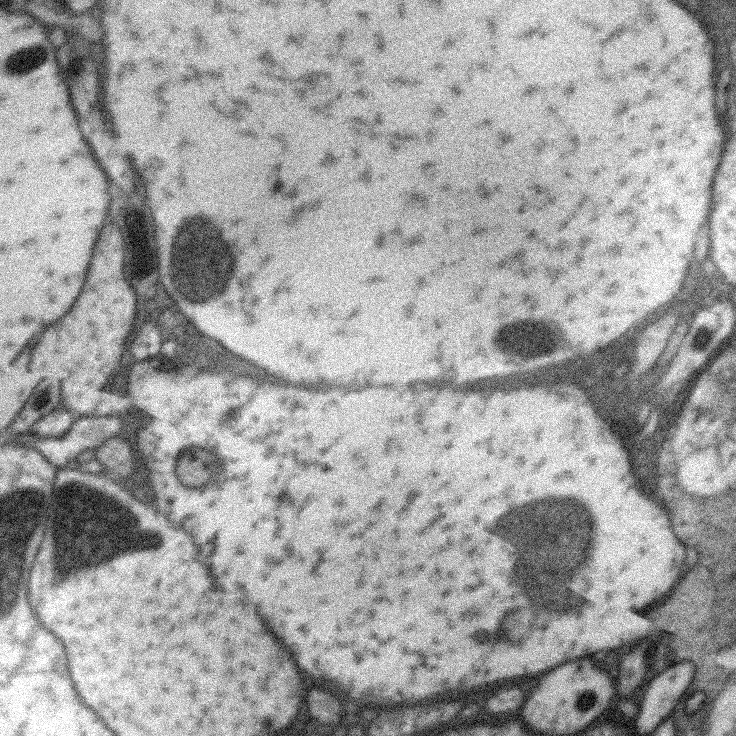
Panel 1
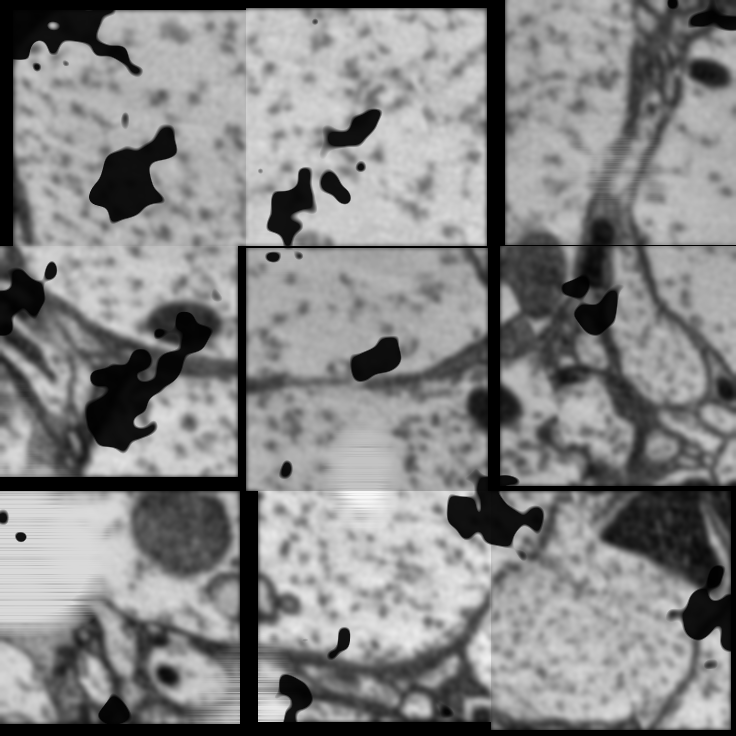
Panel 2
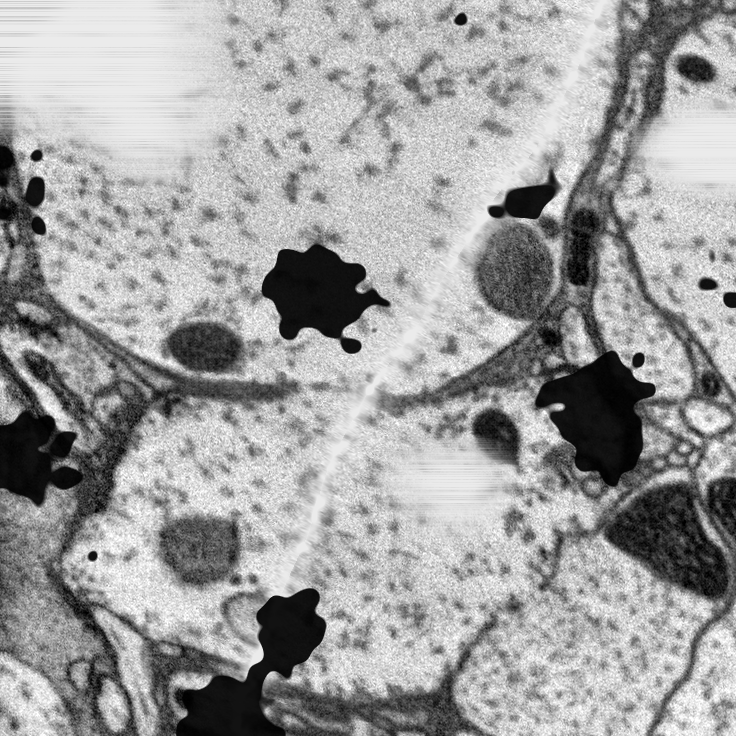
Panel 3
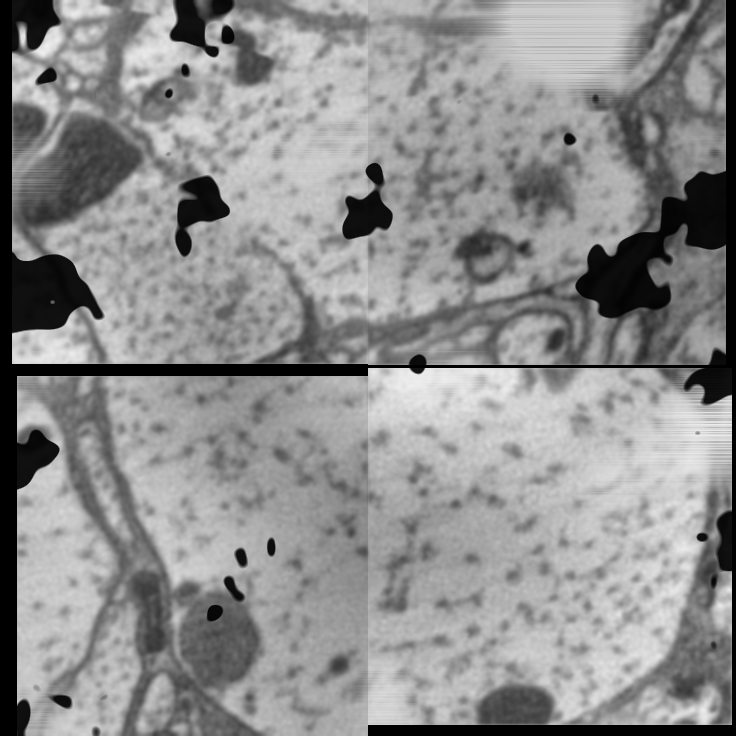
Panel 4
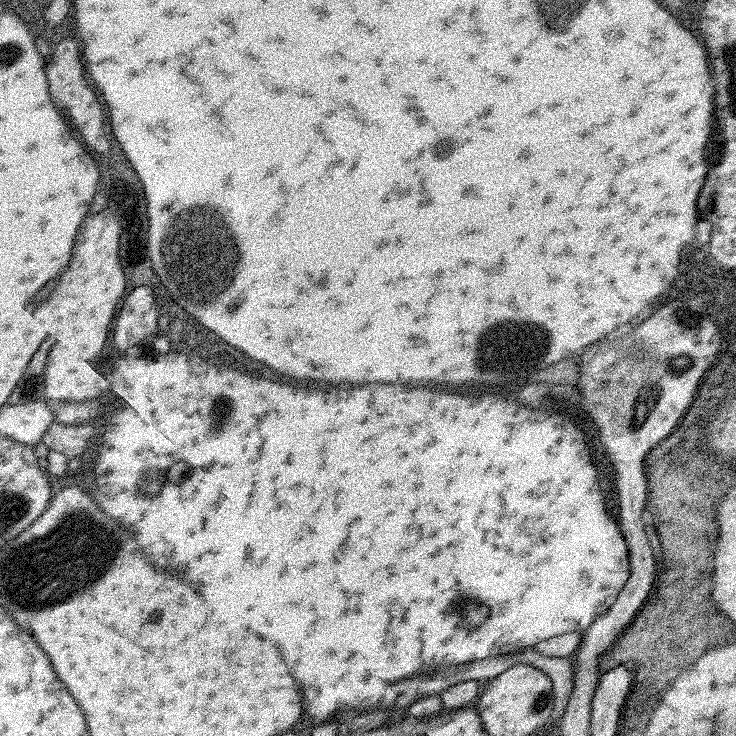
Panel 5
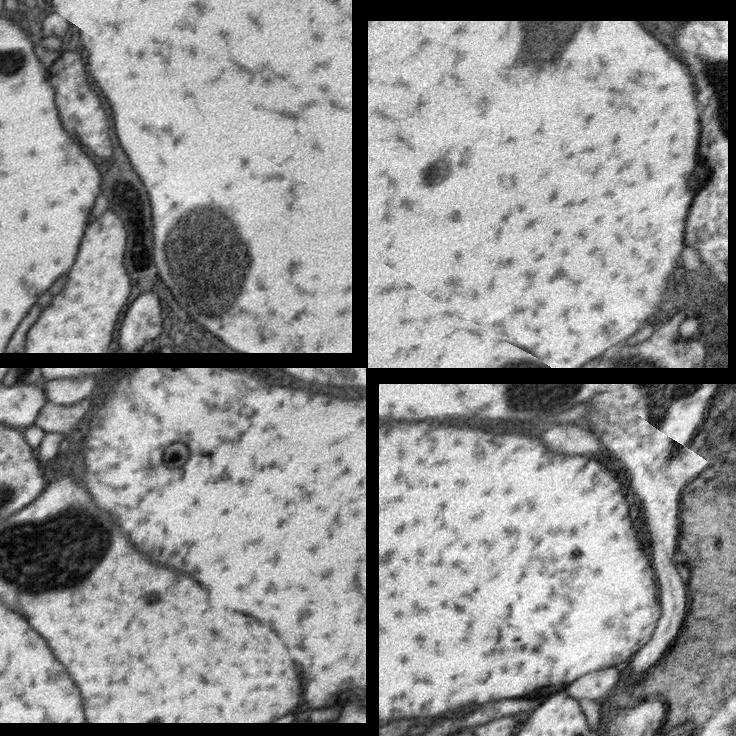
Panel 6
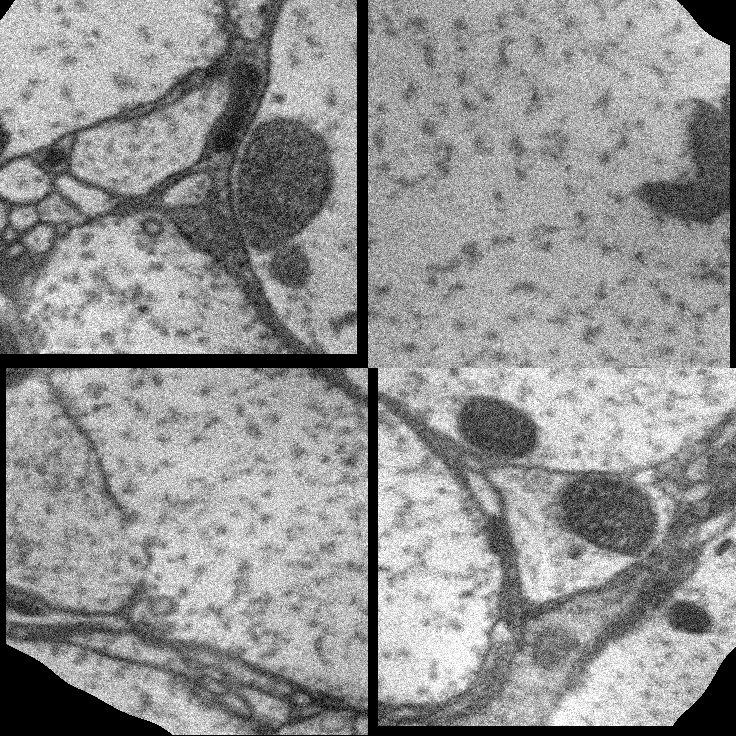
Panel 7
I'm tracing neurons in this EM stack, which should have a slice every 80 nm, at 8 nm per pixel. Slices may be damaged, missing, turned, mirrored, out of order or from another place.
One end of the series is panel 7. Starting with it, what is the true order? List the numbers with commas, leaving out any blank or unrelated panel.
7, 6, 5, 4, 3, 2, 1

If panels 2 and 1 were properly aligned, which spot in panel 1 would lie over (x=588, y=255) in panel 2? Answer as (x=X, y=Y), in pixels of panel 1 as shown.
(x=141, y=246)

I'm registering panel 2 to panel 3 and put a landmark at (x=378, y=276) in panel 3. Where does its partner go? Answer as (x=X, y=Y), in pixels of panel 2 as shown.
(x=365, y=270)

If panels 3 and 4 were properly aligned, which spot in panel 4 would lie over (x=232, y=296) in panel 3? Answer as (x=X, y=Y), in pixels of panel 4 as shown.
(x=491, y=658)

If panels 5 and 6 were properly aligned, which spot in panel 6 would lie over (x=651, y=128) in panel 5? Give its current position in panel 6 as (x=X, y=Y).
(x=643, y=152)

